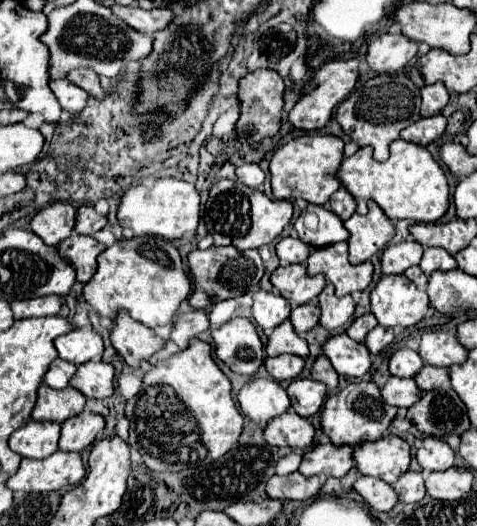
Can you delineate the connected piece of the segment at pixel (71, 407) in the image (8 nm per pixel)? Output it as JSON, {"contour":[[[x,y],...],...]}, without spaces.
{"contour":[[[40,385],[32,419],[64,423],[66,419],[82,413],[84,403],[86,403],[86,397],[82,397],[82,393],[78,393],[78,389],[74,387],[56,391],[56,389],[50,389],[48,385]]]}

